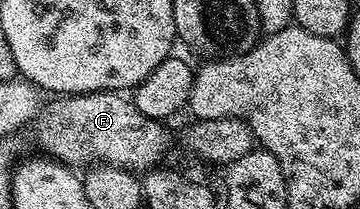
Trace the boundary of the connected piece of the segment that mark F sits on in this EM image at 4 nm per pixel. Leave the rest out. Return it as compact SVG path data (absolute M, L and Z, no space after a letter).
M95 91L91 95L63 97L35 116L35 143L40 152L72 169L107 164L132 173L158 168L167 151L167 131L158 119L145 117L126 94Z

